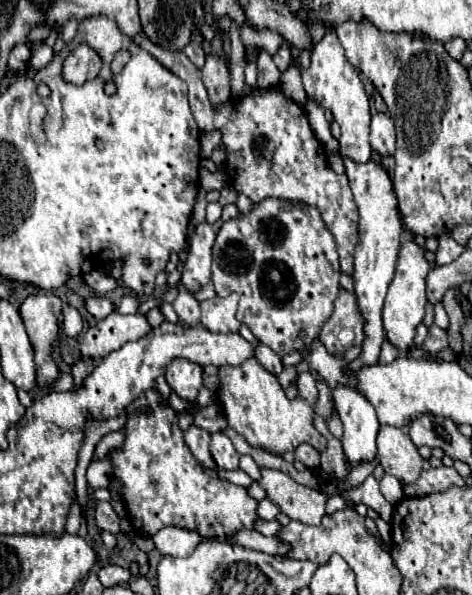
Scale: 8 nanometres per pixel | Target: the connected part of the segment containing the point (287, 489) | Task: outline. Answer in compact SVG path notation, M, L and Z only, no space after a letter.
M260 469L260 487L278 509L294 521L306 525L320 525L328 497L322 491L296 483L290 475L276 469Z

